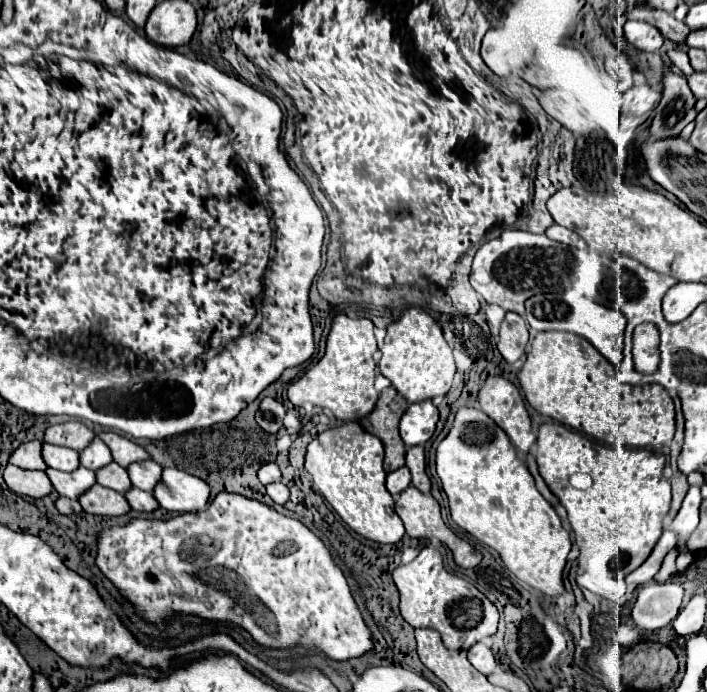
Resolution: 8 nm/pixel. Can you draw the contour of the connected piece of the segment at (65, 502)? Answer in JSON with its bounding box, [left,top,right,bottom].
[56,498,82,516]

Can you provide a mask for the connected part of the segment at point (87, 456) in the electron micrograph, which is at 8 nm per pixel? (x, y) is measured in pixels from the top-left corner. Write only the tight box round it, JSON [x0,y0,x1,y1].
[80,436,112,470]

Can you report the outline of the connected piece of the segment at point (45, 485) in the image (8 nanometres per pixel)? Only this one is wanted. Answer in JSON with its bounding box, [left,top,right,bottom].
[4,464,54,498]

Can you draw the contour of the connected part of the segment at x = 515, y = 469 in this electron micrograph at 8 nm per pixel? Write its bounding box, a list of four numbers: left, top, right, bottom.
[436,408,570,596]

